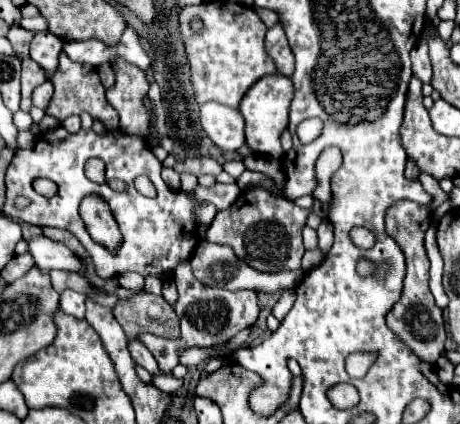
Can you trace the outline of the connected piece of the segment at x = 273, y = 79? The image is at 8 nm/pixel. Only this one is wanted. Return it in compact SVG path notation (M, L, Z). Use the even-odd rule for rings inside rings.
M279 73L265 75L265 77L261 77L257 83L253 83L249 87L245 97L241 99L239 111L241 111L243 119L245 119L245 141L247 141L247 147L251 151L261 153L261 155L269 155L273 159L283 157L279 137L287 129L291 99L293 99L291 79L287 79L285 75L279 75Z

